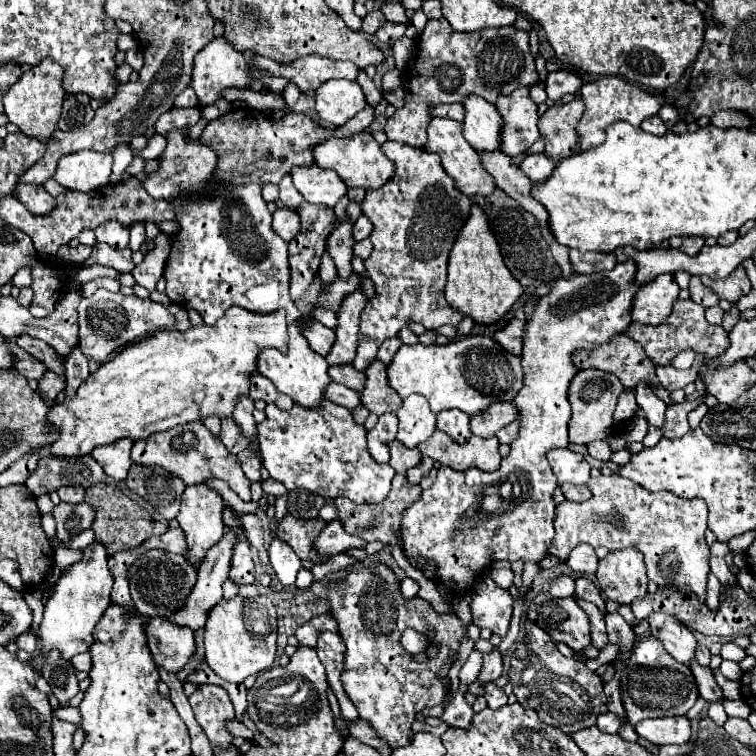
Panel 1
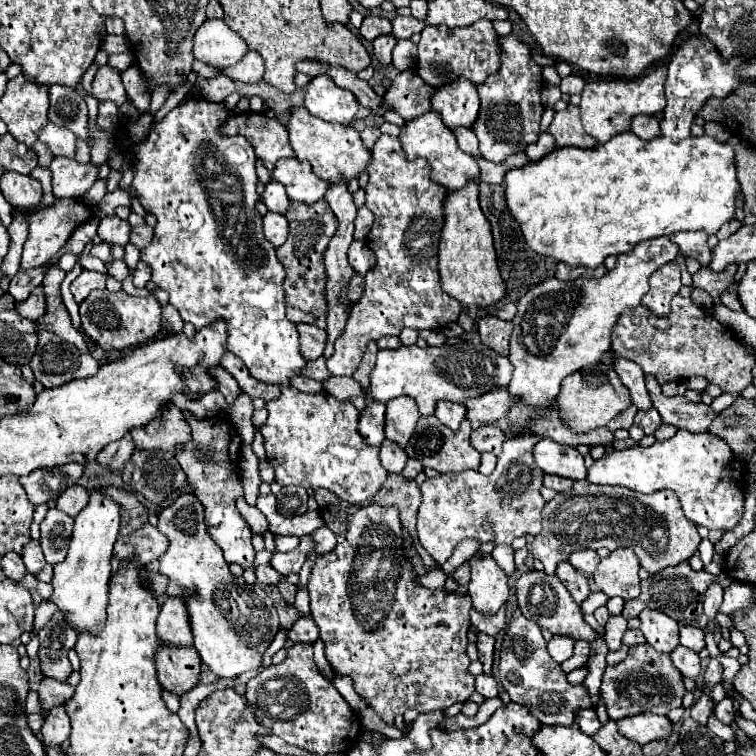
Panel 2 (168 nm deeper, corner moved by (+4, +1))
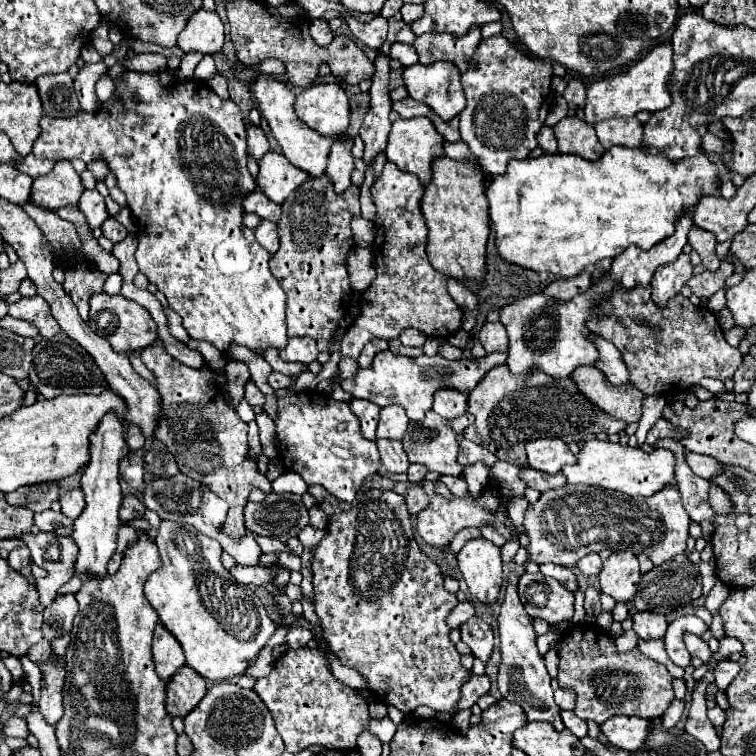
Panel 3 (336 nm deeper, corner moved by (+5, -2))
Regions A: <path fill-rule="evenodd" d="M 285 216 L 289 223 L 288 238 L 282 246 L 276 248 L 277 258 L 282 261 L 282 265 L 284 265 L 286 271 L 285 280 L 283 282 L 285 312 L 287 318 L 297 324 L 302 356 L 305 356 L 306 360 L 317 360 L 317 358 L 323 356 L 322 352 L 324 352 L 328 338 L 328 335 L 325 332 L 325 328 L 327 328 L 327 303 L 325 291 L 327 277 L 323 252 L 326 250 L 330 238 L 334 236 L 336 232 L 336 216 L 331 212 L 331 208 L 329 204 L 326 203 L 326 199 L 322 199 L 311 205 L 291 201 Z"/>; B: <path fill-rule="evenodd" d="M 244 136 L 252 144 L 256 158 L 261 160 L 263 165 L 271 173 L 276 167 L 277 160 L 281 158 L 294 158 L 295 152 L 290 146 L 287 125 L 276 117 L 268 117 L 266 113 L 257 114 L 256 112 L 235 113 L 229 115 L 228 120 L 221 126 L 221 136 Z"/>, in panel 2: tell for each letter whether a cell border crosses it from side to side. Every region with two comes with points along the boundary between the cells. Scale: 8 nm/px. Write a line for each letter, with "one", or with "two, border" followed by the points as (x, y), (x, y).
A: two, border (297, 325), (300, 322), (308, 322), (324, 329)
B: one

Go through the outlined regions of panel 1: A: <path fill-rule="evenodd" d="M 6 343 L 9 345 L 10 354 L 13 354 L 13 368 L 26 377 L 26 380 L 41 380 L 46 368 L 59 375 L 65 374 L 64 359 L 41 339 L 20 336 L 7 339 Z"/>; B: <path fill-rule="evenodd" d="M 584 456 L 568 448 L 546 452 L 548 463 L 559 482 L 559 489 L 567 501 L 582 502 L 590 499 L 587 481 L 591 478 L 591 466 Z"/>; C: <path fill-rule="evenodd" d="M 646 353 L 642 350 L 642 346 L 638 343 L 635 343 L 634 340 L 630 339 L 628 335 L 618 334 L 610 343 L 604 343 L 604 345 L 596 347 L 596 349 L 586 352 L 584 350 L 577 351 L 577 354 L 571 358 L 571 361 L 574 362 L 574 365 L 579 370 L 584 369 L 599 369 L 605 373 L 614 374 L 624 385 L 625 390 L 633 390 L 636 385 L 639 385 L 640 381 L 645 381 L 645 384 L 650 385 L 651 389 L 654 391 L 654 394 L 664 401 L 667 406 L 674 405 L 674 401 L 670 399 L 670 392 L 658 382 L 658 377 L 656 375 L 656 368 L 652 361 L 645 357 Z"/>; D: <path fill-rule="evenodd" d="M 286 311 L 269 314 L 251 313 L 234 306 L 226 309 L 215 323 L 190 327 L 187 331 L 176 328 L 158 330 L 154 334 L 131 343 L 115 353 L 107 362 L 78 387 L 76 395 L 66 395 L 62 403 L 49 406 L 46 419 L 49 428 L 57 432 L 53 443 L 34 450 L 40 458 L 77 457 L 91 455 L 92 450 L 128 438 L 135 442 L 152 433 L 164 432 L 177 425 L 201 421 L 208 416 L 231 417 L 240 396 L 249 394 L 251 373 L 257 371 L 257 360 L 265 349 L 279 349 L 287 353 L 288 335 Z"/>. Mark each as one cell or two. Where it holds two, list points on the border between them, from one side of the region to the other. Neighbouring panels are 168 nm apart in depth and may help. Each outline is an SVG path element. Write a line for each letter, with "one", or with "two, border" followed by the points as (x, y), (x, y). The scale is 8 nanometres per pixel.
A: two, border (15, 339), (19, 346), (35, 356), (46, 367)
B: two, border (559, 484), (568, 481), (573, 484), (586, 486)
C: one
D: one

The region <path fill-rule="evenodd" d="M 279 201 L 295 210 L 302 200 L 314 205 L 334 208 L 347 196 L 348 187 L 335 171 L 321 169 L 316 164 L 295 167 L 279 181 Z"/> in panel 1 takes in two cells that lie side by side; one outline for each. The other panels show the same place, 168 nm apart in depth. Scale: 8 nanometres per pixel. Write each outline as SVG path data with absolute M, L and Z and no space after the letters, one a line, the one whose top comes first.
M316 164L293 168L290 170L290 178L307 203L334 208L347 196L348 187L341 177L335 171L321 169Z
M290 174L285 175L285 177L282 177L281 181L279 181L279 189L279 201L282 202L285 208L295 210L301 205L303 198L301 198L298 189L292 184Z

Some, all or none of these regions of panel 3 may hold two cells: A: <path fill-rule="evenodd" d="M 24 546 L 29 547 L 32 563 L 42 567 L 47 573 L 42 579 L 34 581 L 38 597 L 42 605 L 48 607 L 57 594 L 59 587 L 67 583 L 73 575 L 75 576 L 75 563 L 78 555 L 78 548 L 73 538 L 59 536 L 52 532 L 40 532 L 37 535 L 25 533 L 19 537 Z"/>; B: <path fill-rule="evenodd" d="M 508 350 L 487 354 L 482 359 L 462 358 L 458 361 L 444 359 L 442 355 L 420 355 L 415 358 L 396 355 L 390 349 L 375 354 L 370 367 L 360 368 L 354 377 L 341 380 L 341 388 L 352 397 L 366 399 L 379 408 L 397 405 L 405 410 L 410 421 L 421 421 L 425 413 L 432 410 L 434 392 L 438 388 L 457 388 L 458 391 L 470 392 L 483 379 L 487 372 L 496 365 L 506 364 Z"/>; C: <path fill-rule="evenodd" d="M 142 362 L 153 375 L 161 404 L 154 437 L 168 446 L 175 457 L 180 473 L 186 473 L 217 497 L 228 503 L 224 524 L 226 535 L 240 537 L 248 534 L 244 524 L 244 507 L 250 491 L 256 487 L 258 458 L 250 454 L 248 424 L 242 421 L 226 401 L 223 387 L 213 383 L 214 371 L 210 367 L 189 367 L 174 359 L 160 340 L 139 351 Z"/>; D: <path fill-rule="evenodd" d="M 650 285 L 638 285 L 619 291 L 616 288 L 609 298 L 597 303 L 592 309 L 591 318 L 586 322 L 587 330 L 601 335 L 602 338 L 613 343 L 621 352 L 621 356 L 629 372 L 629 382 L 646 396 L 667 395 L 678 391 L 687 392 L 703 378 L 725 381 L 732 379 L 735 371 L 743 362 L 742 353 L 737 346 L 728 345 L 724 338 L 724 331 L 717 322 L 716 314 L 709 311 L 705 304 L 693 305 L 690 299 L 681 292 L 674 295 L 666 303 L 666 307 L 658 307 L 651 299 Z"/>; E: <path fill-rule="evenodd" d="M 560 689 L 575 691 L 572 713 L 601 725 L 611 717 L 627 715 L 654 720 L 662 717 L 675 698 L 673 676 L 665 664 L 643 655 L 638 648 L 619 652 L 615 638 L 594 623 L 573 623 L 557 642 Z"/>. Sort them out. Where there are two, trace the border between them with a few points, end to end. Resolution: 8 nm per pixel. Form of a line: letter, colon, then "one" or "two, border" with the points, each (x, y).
A: one
B: one
C: one
D: one
E: one

